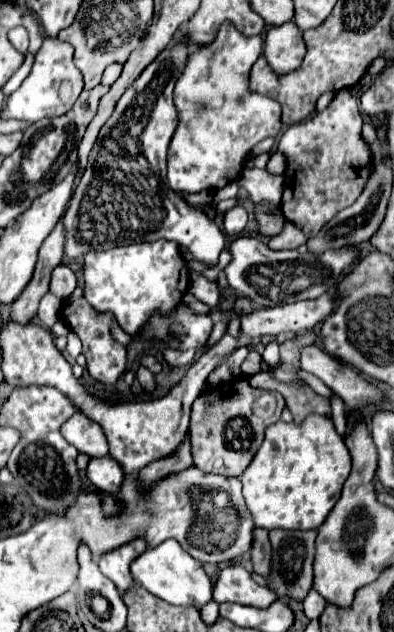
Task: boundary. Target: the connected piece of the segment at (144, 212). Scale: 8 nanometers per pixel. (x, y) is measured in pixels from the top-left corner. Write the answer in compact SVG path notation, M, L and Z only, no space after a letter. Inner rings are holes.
M174 42L170 48L164 48L122 94L112 116L102 126L88 156L82 182L64 216L64 252L70 258L78 258L90 250L108 250L166 238L186 246L194 260L206 266L218 264L218 256L226 248L224 234L214 220L190 208L182 196L166 184L166 150L178 124L172 90L186 68L188 54L190 48L186 48L186 44ZM138 124L144 124L140 132L136 130Z

